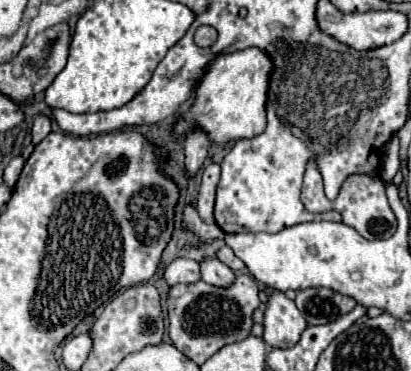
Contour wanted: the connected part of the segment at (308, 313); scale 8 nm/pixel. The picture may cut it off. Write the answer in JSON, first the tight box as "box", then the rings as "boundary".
{"box":[295,288,357,324],"boundary":[[[307,288],[299,290],[295,304],[307,324],[329,324],[351,312],[357,302],[349,296],[343,296],[331,288]]]}

